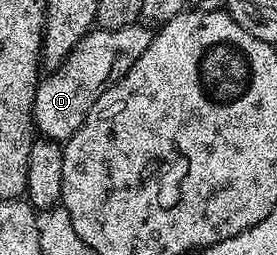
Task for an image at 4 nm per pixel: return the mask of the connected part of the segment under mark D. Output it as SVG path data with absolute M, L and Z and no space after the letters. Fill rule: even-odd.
M143 24L126 26L125 28L117 28L116 30L100 30L95 28L92 29L90 34L86 34L75 45L73 52L69 52L66 60L48 73L51 74L48 78L47 75L40 77L39 85L35 88L35 99L33 100L33 108L31 109L34 129L42 137L60 144L72 138L77 132L77 128L83 126L85 116L89 112L89 108L93 108L97 96L101 96L101 92L105 92L110 86L121 81L129 72L129 68L133 68L133 64L137 64L141 52L145 52L145 48L149 48L153 34L152 31L149 32L146 28L148 29Z

